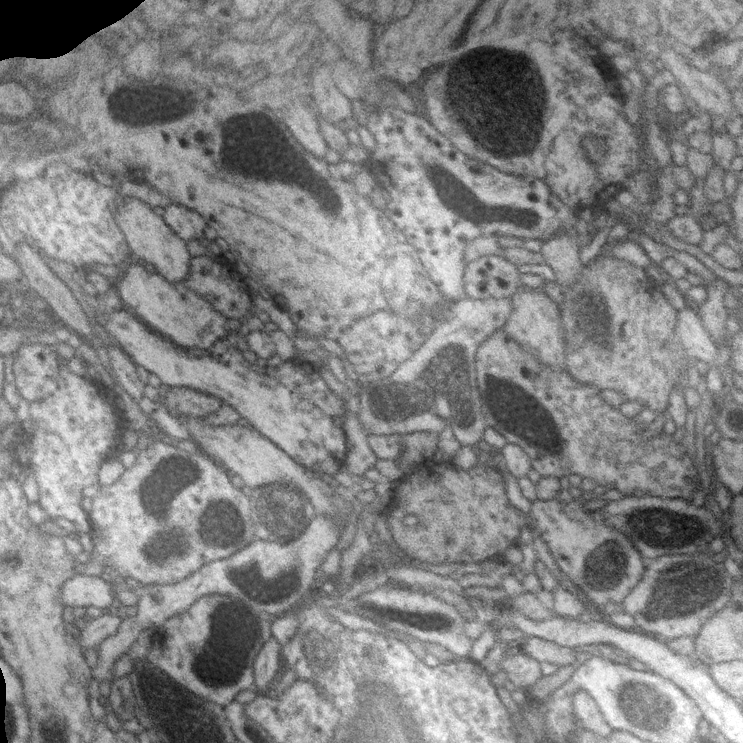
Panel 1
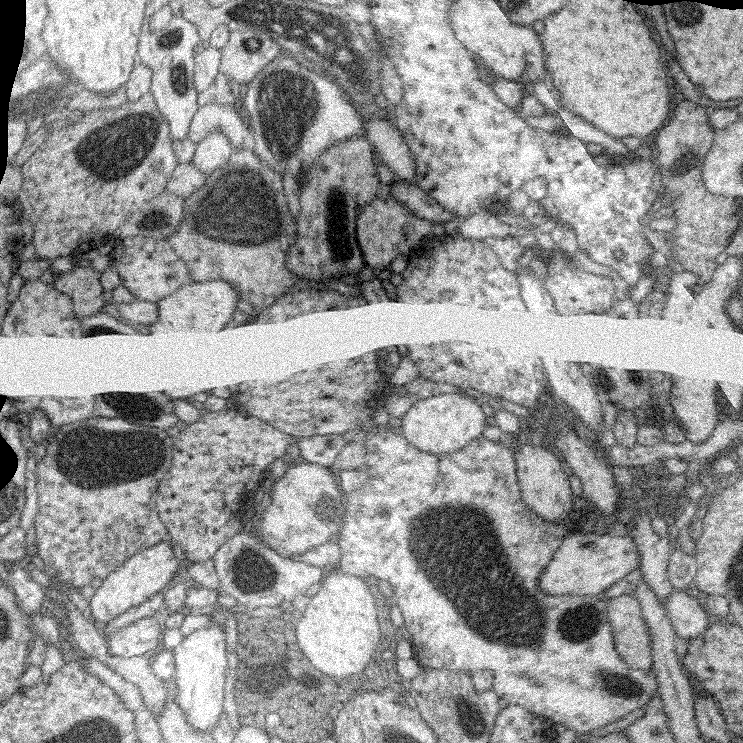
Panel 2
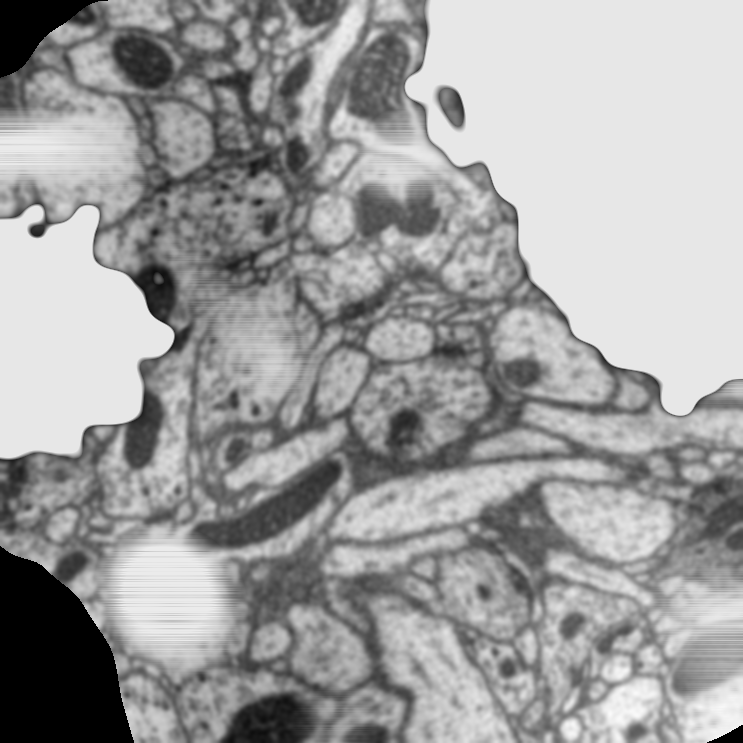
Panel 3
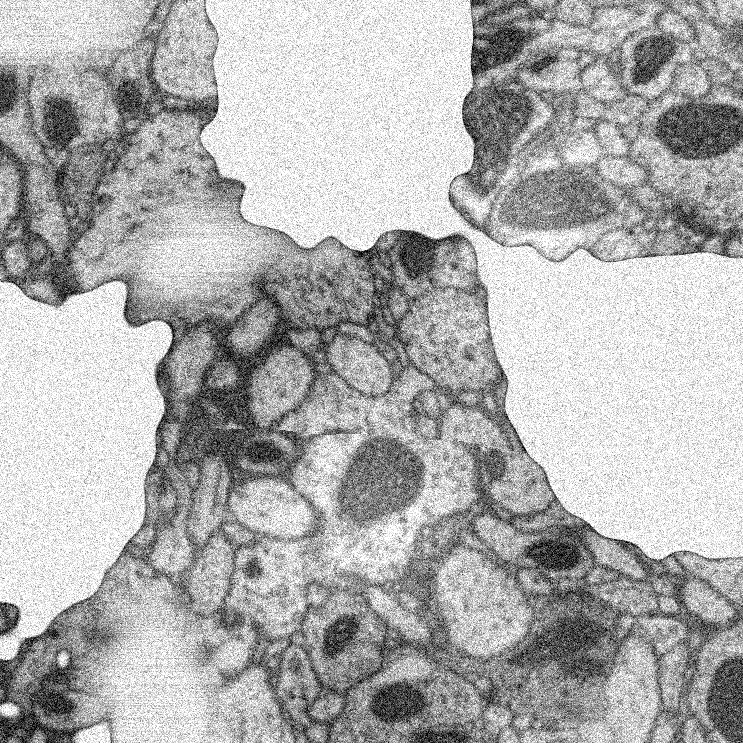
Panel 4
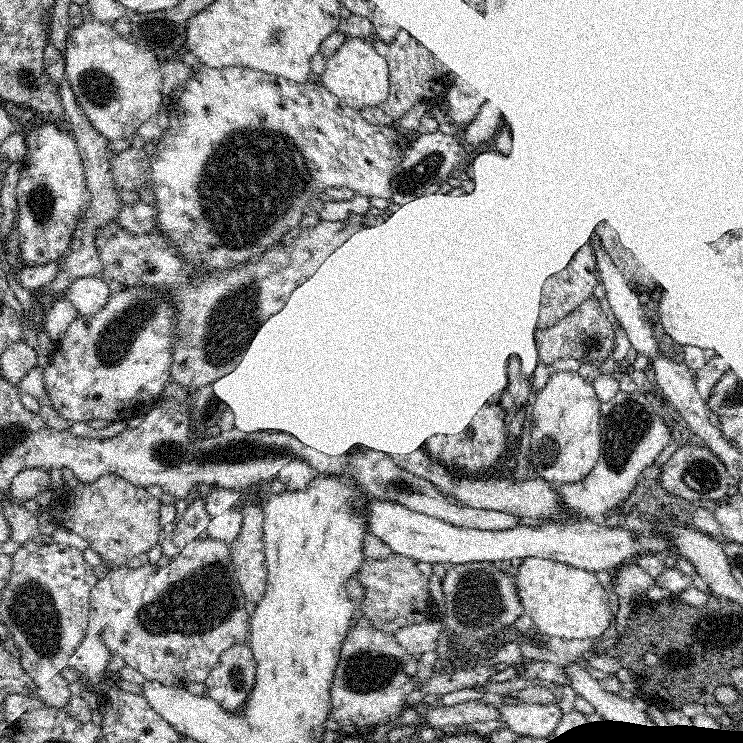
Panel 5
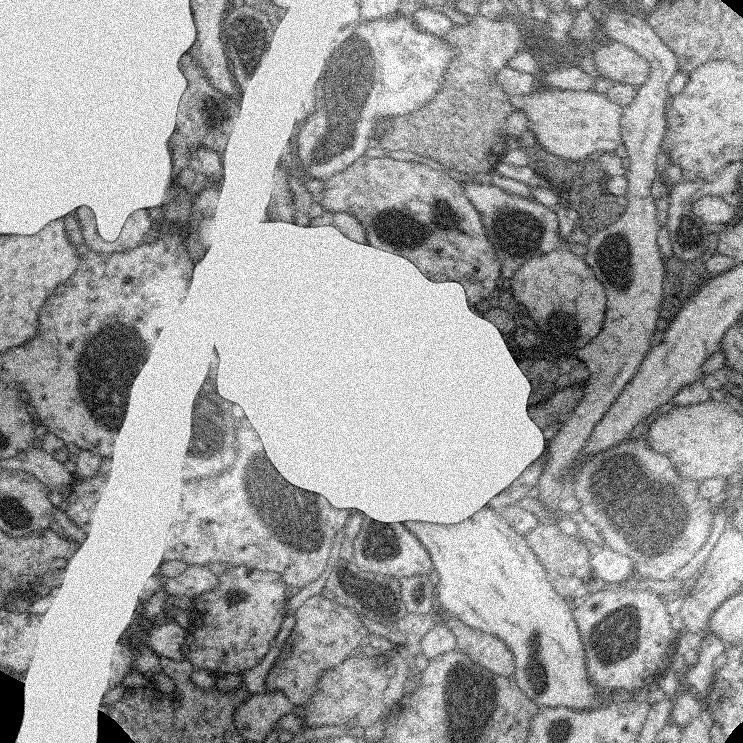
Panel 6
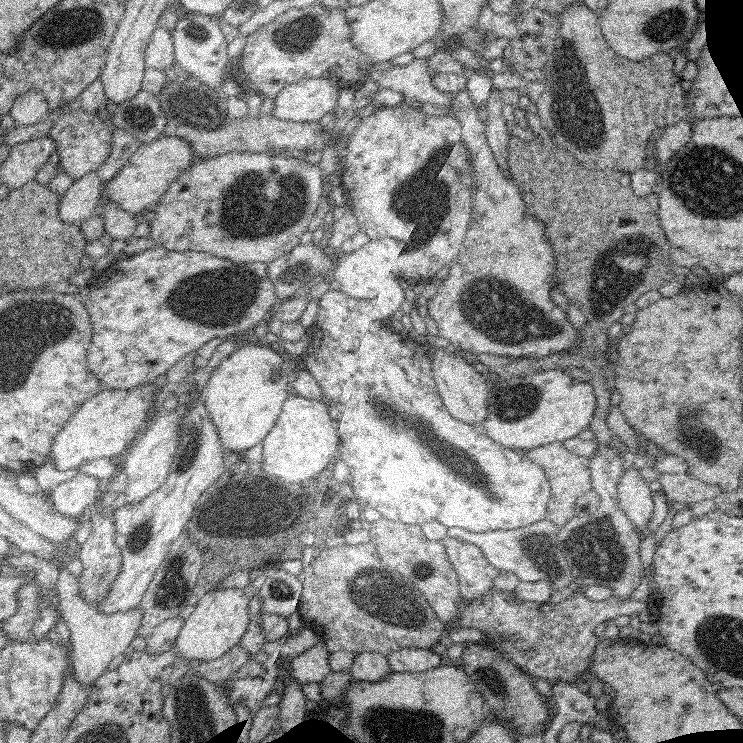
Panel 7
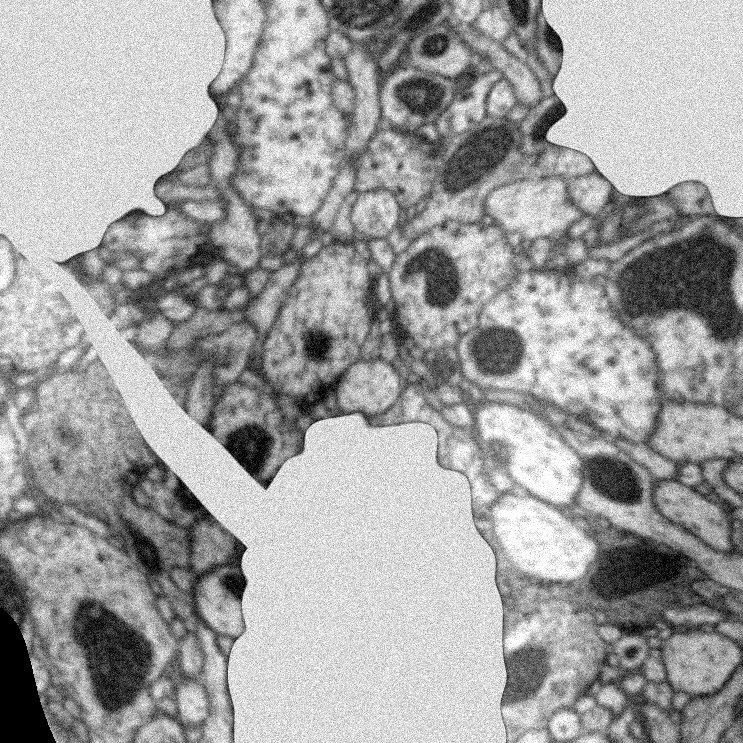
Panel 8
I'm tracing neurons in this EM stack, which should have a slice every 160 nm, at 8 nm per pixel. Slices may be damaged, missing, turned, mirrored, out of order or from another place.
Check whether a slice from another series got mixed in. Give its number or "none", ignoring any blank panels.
1

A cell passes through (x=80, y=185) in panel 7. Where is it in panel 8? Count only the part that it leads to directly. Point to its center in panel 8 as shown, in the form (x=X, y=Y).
(x=593, y=192)

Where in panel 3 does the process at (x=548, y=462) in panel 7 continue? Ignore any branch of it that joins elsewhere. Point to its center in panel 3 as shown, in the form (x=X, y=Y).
(x=329, y=654)

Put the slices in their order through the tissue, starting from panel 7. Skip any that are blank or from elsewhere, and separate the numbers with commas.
7, 8, 2, 4, 3, 5, 6

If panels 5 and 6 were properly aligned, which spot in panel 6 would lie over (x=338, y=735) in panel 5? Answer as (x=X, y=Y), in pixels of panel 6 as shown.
(x=634, y=689)

